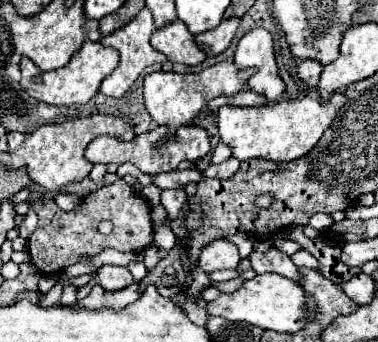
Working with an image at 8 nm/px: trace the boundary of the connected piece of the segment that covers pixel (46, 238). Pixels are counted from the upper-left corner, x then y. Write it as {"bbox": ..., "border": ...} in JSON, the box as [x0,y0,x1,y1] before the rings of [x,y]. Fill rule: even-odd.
{"bbox":[27,179,153,275],"border":[[[117,179],[113,185],[89,193],[83,199],[83,211],[63,211],[55,205],[51,195],[45,195],[41,201],[33,201],[31,205],[39,215],[39,225],[29,237],[27,251],[33,265],[43,275],[57,275],[65,267],[79,263],[83,257],[97,255],[105,247],[119,251],[143,251],[153,243],[153,221],[149,217],[151,209],[145,199],[137,195],[123,179]],[[103,219],[109,219],[113,223],[113,231],[109,235],[101,235],[97,229]]]}

